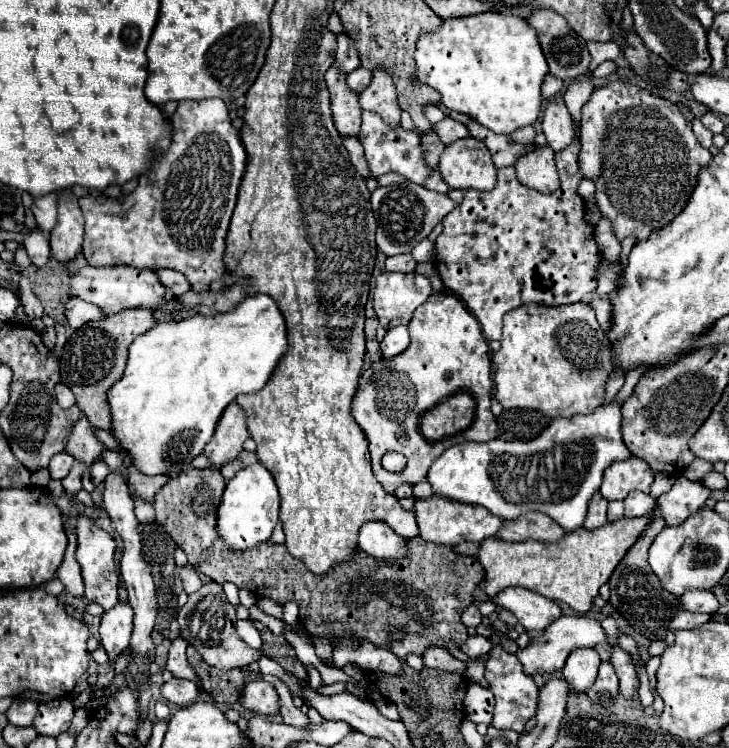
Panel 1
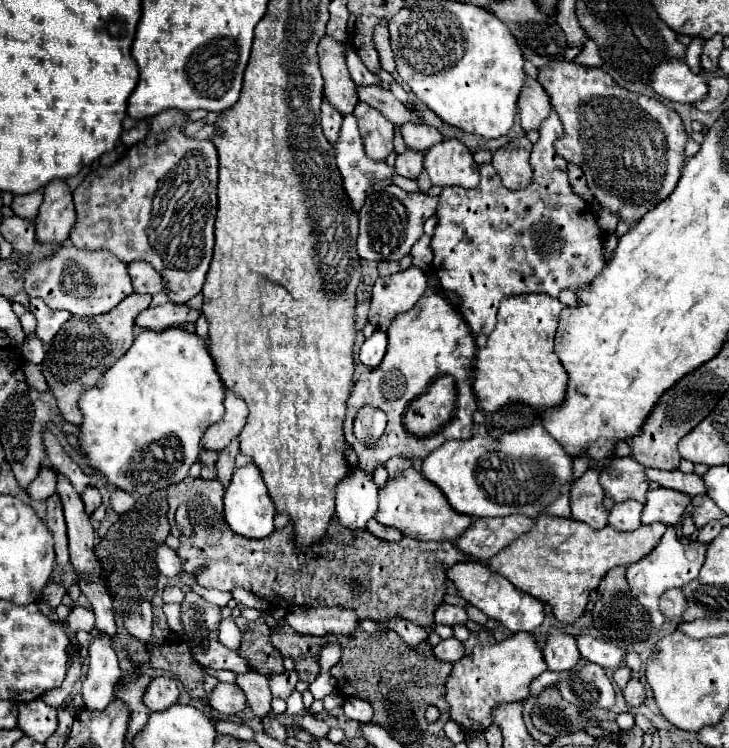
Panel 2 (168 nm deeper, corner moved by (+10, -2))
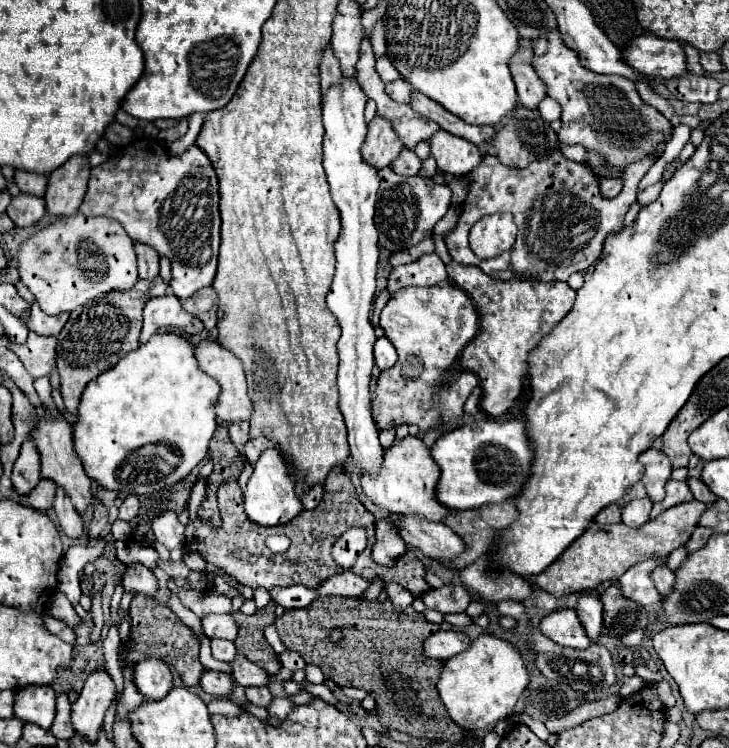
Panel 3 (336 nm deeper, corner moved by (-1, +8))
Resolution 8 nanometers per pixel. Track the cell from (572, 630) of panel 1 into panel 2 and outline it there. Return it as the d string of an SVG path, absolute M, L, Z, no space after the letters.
M512 634L496 644L476 644L472 652L454 662L446 680L446 702L450 704L450 720L464 732L482 732L492 722L492 712L500 704L526 700L532 678L542 674L544 658L532 634Z

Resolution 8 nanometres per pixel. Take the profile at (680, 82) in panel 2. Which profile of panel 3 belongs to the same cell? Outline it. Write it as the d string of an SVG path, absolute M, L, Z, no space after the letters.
M639 36L627 46L623 58L629 66L651 78L671 80L689 74L687 54L675 40Z

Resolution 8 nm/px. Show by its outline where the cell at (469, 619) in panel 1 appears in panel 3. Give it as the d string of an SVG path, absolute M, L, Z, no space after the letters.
M447 584L443 588L431 588L425 596L423 602L429 610L437 610L441 614L455 614L455 612L465 612L465 608L471 602L469 592L461 584Z

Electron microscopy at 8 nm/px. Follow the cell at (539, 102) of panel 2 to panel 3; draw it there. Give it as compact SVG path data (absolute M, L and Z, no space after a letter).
M519 48L517 54L511 58L509 68L517 86L519 102L527 108L537 108L539 102L547 96L547 86L543 86L543 80L535 72L531 60L533 60L533 50Z

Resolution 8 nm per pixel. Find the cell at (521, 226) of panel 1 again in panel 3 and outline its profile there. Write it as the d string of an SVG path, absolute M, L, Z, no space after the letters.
M559 146L549 158L531 162L527 170L513 170L503 166L495 156L485 156L479 168L465 174L469 180L469 190L455 230L445 236L447 250L455 262L475 264L483 268L491 278L499 280L497 266L481 262L471 252L467 236L473 224L483 216L495 212L511 212L519 234L515 246L505 254L505 258L509 256L509 276L541 282L567 280L573 272L583 272L593 262L597 262L603 254L607 236L623 228L623 216L631 202L637 200L637 184L653 162L655 158L645 158L629 164L621 194L615 198L601 198L599 178L591 172L591 168L567 160Z

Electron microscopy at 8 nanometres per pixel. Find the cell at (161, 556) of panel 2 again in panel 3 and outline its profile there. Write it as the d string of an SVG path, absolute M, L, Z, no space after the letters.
M163 512L159 518L153 520L153 532L157 542L161 542L167 550L183 548L185 544L185 534L183 526L177 520L177 514L173 512Z

